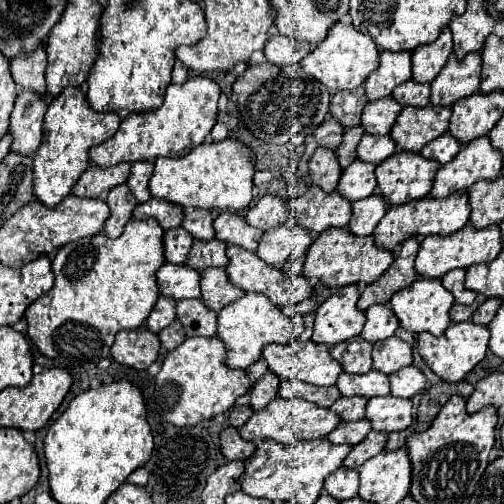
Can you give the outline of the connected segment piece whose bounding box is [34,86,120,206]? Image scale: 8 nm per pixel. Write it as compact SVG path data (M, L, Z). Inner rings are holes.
M66 86L54 96L44 118L44 142L34 154L34 192L38 200L46 206L56 206L66 198L90 162L88 150L114 136L118 126L118 112L96 112L80 86Z

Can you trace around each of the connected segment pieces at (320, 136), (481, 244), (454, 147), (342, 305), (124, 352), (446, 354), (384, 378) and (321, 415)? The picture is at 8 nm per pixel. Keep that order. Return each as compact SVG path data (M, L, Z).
M332 116L326 118L326 122L322 122L316 132L314 132L314 140L318 142L318 146L326 146L330 150L336 150L338 144L342 142L342 134L344 128L340 122L336 122Z
M466 224L456 234L450 236L426 236L420 242L420 252L416 256L416 272L426 278L442 278L446 272L454 268L468 268L470 264L478 262L490 262L494 260L502 250L502 238L498 224L492 224L484 230L476 230L474 226Z
M442 134L442 136L438 136L434 142L430 142L430 144L426 144L422 150L420 150L420 154L422 156L426 156L426 158L434 158L434 160L438 160L440 164L446 164L446 162L450 162L460 150L462 150L462 142L458 142L452 134Z
M350 284L350 286L342 286L338 288L324 304L320 304L320 308L316 310L316 320L314 320L314 334L312 340L318 344L328 344L334 346L338 342L356 338L366 322L366 314L362 310L358 310L356 302L360 298L360 286L358 284Z
M144 326L136 328L136 332L138 332L138 340L136 342L132 342L128 338L128 330L118 332L116 342L112 346L112 358L116 362L132 366L136 370L146 370L158 358L160 338L158 338L156 332L150 332Z
M466 320L466 322L450 324L442 336L434 336L430 332L420 332L418 334L418 352L426 360L426 364L442 380L460 382L486 356L488 340L490 340L488 326L480 326L480 324L474 324L474 322Z
M370 370L368 374L348 374L342 372L338 382L336 382L338 390L342 392L342 396L388 396L390 394L390 380L388 374L378 372L378 370Z
M278 396L266 408L254 412L250 416L250 420L240 428L240 432L242 432L242 438L252 440L252 442L272 438L272 440L278 440L278 442L284 442L284 444L294 444L298 440L324 438L338 424L340 424L340 418L330 408L310 404L308 400L302 400L302 398L282 398L282 396Z

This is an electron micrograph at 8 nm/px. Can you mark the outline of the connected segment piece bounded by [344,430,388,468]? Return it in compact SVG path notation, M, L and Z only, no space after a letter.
M372 430L360 444L356 444L352 448L352 452L346 456L344 464L350 466L350 468L360 468L362 462L366 462L368 458L372 458L372 456L376 456L376 454L380 454L384 450L386 438L388 438L386 432L374 432Z

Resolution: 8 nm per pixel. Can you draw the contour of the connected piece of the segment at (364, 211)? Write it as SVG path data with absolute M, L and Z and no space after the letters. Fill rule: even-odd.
M372 194L368 198L352 202L352 218L350 218L350 232L356 236L370 236L376 224L386 214L388 204L380 198L380 194Z

